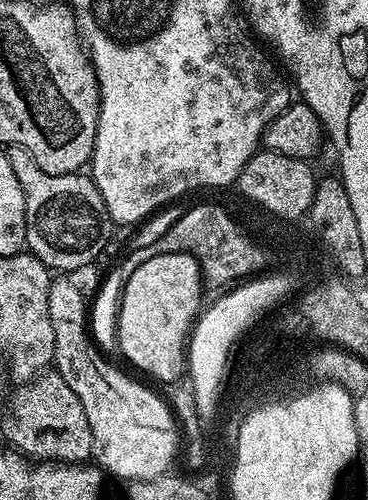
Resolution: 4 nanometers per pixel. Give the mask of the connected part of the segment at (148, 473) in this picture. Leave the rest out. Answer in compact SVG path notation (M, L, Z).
M58 277L50 285L48 303L54 334L52 367L68 381L68 389L72 389L72 393L80 397L80 405L84 405L88 429L92 429L94 438L93 458L107 476L115 475L125 481L165 475L173 468L170 466L174 463L174 454L180 451L179 424L168 404L147 384L129 379L102 356L105 354L96 346L88 326L88 299L70 279L73 278Z

